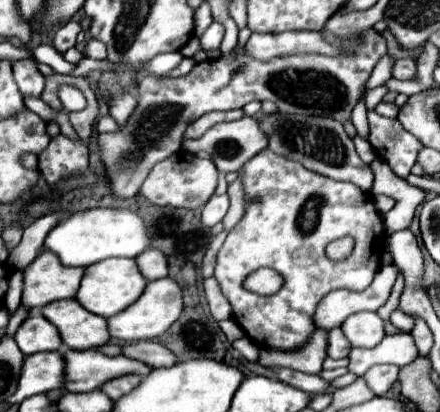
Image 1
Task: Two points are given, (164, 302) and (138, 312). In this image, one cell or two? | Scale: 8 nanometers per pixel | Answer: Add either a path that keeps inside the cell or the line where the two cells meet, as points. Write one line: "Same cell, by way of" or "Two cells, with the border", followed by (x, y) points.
Same cell, by way of (151, 307)

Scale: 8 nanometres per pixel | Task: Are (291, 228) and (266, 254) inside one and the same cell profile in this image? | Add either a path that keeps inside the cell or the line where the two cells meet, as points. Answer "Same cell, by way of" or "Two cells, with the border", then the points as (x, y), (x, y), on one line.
Same cell, by way of (278, 240)

